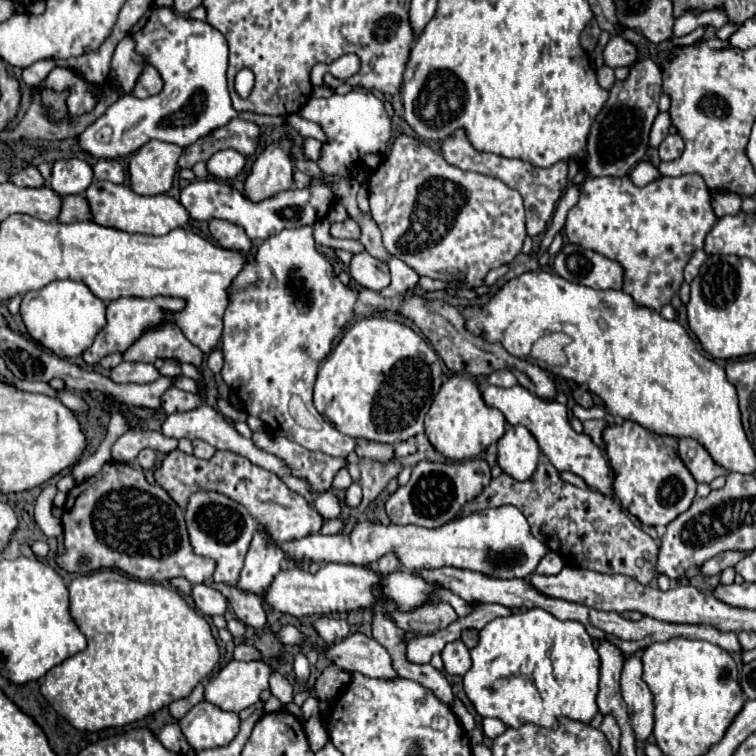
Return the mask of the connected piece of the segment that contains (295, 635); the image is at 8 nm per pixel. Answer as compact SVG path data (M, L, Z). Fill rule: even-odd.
M282 626L282 630L278 632L278 638L282 644L292 644L292 646L304 642L304 636L294 626Z

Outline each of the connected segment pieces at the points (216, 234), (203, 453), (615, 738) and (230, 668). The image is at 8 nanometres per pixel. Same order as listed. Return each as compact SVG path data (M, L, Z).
M212 220L208 224L210 228L210 234L212 238L222 246L222 248L228 248L228 250L240 250L240 252L248 252L252 248L252 240L246 236L246 232L232 224L232 222L226 222L226 220Z
M194 440L192 444L194 444L194 456L196 456L196 458L208 460L208 458L212 458L212 456L216 454L216 448L212 448L212 446L210 446L208 442L204 442L204 440Z
M604 716L604 722L602 722L600 730L606 734L608 742L612 744L614 754L618 754L618 748L620 748L620 726L618 726L616 718L614 716Z
M232 660L228 662L216 678L210 678L204 686L204 700L218 706L220 710L226 712L242 712L248 706L256 704L260 700L260 692L268 688L268 678L274 666L270 666L268 662L238 662Z

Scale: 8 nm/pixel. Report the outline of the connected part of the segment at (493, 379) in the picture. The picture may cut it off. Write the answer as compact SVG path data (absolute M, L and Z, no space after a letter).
M496 370L486 378L486 384L494 384L494 386L504 386L510 388L516 384L516 378L512 376L510 370Z

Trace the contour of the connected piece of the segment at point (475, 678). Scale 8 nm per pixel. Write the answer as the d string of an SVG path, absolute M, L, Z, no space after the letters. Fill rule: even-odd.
M540 608L514 612L506 618L494 618L480 630L478 644L470 650L470 654L472 668L464 676L464 692L480 716L498 718L510 728L520 728L526 722L542 728L556 728L560 716L590 722L598 712L596 692L600 658L586 628L576 624L576 620L562 622Z

